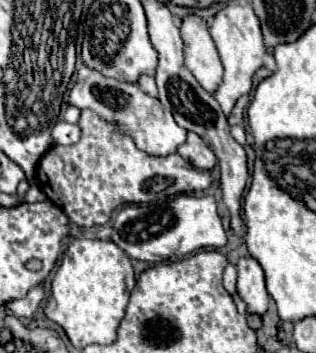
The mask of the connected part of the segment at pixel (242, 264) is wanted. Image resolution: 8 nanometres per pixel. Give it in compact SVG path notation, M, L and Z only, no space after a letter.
M241 257L237 267L237 291L247 303L249 313L263 315L267 311L269 293L265 289L265 273L253 257Z

